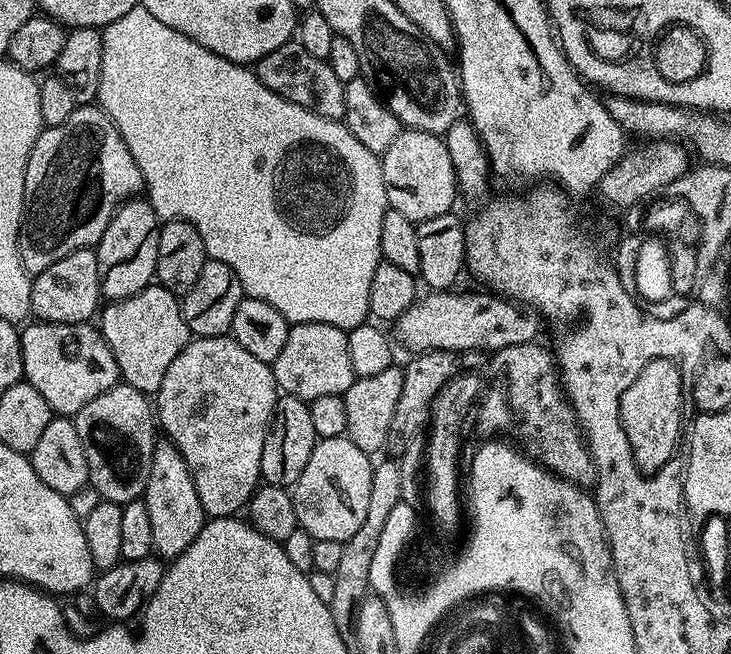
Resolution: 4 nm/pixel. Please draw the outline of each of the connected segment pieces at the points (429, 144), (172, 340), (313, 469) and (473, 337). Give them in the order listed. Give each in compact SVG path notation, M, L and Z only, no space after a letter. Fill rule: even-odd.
M404 128L398 138L394 138L390 150L382 153L380 165L388 207L398 210L398 214L406 214L406 218L419 222L441 216L443 212L453 211L452 203L456 196L458 197L458 181L454 166L450 162L448 141L444 136Z
M155 282L130 298L103 305L98 327L105 342L112 347L123 383L145 394L154 394L162 386L162 378L166 378L170 362L182 354L190 339L180 305L181 301L173 292Z
M347 435L317 439L310 454L310 462L306 462L306 470L302 470L302 474L290 488L296 523L308 531L313 540L349 540L362 526L362 522L366 522L374 467L373 461L368 460L371 460L369 453L358 450L358 446L354 446L354 442Z
M432 290L427 294L429 296L421 295L417 299L416 303L412 304L401 314L398 327L400 327L400 340L408 348L413 348L411 351L413 353L419 354L421 352L430 352L434 348L441 348L444 352L483 352L485 354L491 354L498 351L500 348L505 348L506 346L518 346L519 344L531 344L537 339L536 336L536 320L538 321L538 316L535 311L529 310L527 307L521 306L517 301L511 298L505 298L500 294L484 294L488 296L471 296L468 292L456 292L457 290Z

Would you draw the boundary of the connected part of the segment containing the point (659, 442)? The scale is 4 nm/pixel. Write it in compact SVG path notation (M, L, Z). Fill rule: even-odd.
M654 359L642 368L640 374L629 381L628 386L620 395L620 420L626 430L630 442L632 457L640 471L645 474L655 474L664 468L673 457L674 448L680 434L682 424L682 404L686 398L682 396L681 367L670 359Z

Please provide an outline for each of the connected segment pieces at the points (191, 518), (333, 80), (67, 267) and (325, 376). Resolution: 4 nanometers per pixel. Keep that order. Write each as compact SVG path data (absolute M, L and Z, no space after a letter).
M167 438L156 441L150 478L146 482L142 499L150 513L155 555L168 562L175 561L182 553L189 551L206 523L206 517L202 502L198 502L198 490L194 490L190 466L186 466L186 458L182 458L178 446Z
M289 42L278 46L278 50L270 50L254 65L256 77L274 94L318 114L322 118L343 121L346 114L345 84L330 70L327 60L314 58L314 54L306 54L306 50L298 42Z
M95 248L74 250L74 254L54 262L54 266L46 266L46 270L35 273L32 282L31 315L36 320L59 324L82 324L91 321L97 315L101 304Z
M322 322L291 325L282 351L271 365L277 389L305 402L322 398L326 394L343 396L358 379L354 374L354 366L350 366L348 332L338 326Z

